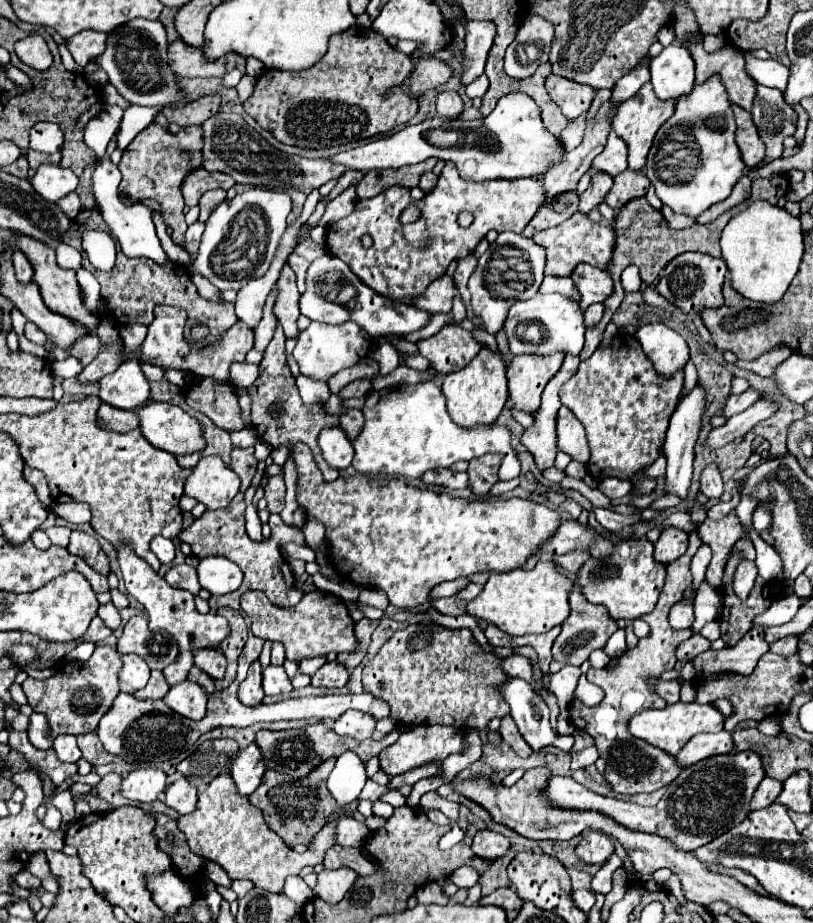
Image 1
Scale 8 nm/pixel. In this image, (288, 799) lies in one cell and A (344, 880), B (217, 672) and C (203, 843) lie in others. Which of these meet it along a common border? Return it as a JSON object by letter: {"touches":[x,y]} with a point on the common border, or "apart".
{"A":"apart","B":"apart","C":{"touches":[267,824]}}

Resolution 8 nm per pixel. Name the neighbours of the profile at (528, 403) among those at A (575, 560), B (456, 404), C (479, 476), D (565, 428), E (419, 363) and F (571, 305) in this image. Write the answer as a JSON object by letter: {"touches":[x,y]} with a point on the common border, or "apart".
{"A":"apart","B":{"touches":[507,384]},"C":"apart","D":"apart","E":"apart","F":{"touches":[539,354]}}

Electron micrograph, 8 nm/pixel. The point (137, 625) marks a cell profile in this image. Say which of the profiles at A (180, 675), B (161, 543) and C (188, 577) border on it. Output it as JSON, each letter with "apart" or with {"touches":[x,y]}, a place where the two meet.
{"A":{"touches":[172,661]},"B":"apart","C":"apart"}

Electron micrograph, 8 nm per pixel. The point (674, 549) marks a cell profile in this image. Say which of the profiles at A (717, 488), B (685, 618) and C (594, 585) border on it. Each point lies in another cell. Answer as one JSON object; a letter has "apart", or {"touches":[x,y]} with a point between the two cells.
{"A":"apart","B":"apart","C":{"touches":[654,557]}}

